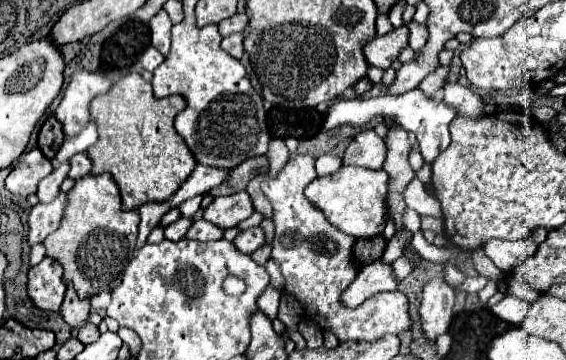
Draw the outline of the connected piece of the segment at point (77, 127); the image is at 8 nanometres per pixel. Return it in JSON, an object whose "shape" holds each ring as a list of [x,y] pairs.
{"shape":[[[76,72],[64,90],[62,102],[56,108],[56,118],[60,120],[64,134],[74,138],[82,132],[84,126],[92,122],[90,102],[92,98],[106,94],[112,88],[112,82],[102,74],[94,72]]]}

